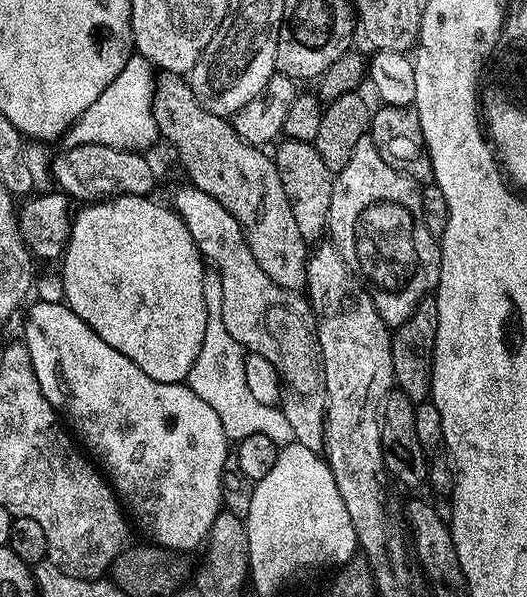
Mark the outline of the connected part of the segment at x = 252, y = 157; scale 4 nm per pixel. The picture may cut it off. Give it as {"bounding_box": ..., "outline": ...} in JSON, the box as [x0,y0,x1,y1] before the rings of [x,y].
{"bounding_box":[152,73,308,292],"outline":[[[157,73],[152,114],[156,118],[159,137],[174,147],[190,179],[187,181],[216,198],[216,202],[236,218],[256,262],[260,262],[260,270],[264,270],[276,286],[284,286],[290,292],[305,289],[308,241],[300,234],[300,226],[296,226],[288,194],[284,194],[284,182],[280,182],[273,159],[267,153],[265,156],[259,145],[244,142],[227,117],[204,110],[196,94],[192,94],[192,86],[185,75]]]}

